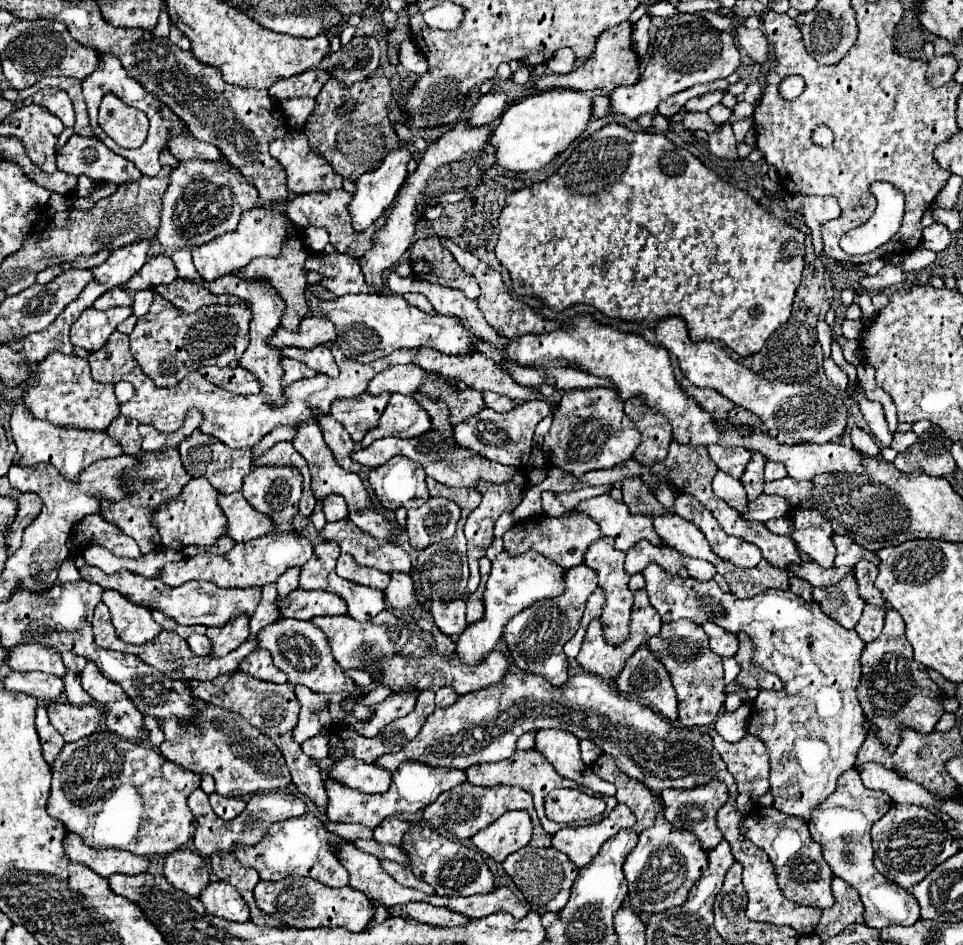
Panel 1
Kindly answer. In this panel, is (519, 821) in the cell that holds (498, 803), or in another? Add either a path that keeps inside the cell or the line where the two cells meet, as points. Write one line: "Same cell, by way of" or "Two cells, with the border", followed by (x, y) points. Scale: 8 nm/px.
Two cells, with the border (469, 842), (477, 832), (487, 828), (489, 824), (495, 822), (503, 814), (515, 810), (524, 810), (529, 813), (533, 823), (531, 845)

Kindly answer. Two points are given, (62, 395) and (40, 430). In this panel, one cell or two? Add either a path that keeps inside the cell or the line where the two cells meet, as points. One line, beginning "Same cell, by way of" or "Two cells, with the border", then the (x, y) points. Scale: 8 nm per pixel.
Two cells, with the border (21, 400), (32, 412), (32, 415), (48, 420), (48, 423), (67, 428), (105, 431)

